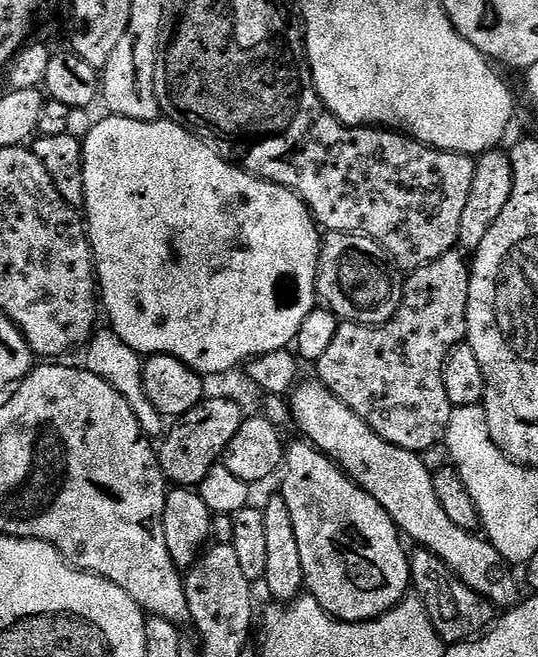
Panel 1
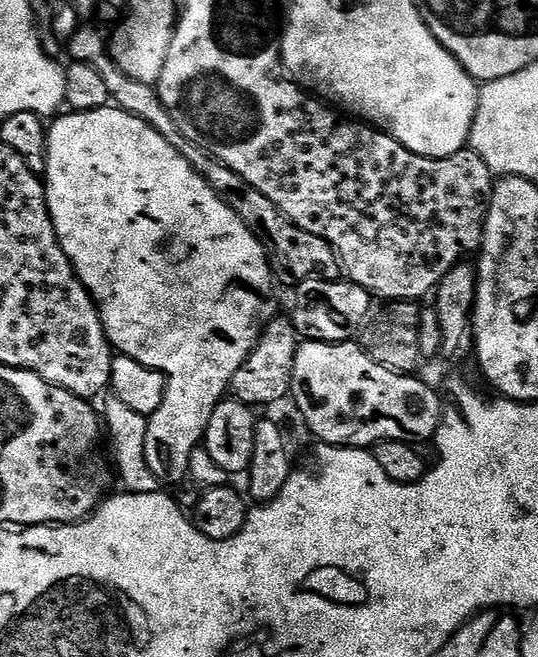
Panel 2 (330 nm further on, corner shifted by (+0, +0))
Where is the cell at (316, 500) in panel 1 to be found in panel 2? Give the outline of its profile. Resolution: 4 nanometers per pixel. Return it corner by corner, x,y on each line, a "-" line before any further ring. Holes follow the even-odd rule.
115,106
89,112
69,111
68,116
64,115
57,115
47,129
48,165
42,179
50,218
58,234
58,242
70,258
73,270
76,271
76,277
84,284
85,290
100,309
100,320
104,324
104,333
108,335
109,344
119,355
134,358
134,362
142,362
142,366
163,374
166,380
166,394
162,398
162,406
158,406
155,414
148,417
146,466
154,470
154,478
158,478
161,485
183,484
189,479
190,454
201,447
204,431
210,422
210,414
216,409
217,404
225,399
234,374
256,349
260,333
268,325
268,321
277,315
271,300
272,284
274,285
272,266
268,262
262,242
246,226
246,222
238,218
238,214
211,188
208,181
196,171
196,167
162,133
154,130
146,121

